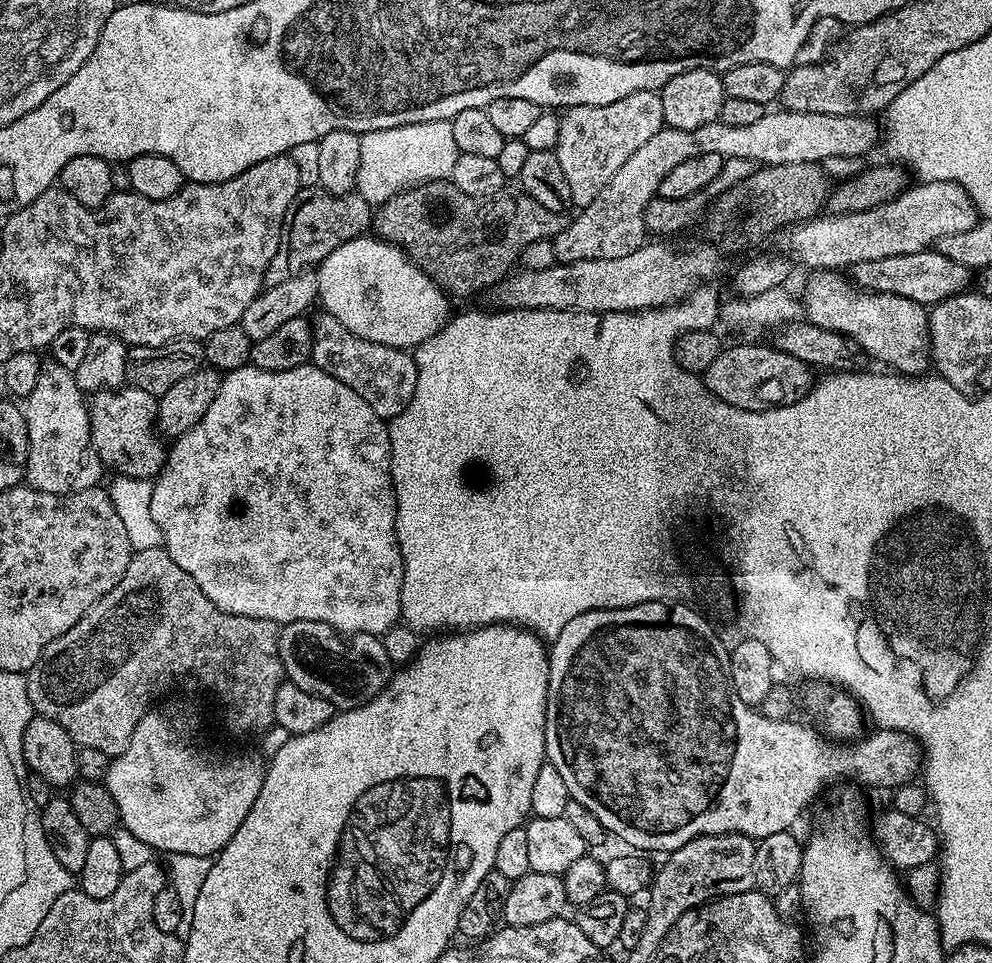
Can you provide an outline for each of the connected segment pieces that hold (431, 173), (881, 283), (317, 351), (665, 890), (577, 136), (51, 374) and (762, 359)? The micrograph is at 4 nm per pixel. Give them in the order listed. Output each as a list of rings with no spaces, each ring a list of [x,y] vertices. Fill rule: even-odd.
[[[431,120],[421,124],[407,124],[390,130],[365,132],[360,137],[362,154],[358,161],[355,191],[373,206],[403,193],[405,188],[424,184],[428,180],[447,180],[457,158],[454,130],[446,120]]]
[[[925,250],[914,254],[894,254],[890,258],[878,258],[853,264],[850,280],[855,287],[865,292],[898,294],[914,302],[931,306],[951,296],[958,296],[969,287],[974,276],[973,269],[962,266],[962,262],[950,262],[938,250]]]
[[[320,310],[316,317],[311,317],[312,325],[312,358],[311,363],[317,368],[326,370],[338,382],[346,382],[354,394],[362,394],[370,410],[380,416],[391,418],[405,408],[410,402],[416,385],[416,362],[411,351],[382,346],[370,342],[342,326],[338,318]]]
[[[740,832],[726,834],[693,835],[693,840],[685,842],[681,848],[673,847],[667,853],[664,865],[655,869],[647,889],[646,930],[642,930],[643,940],[648,944],[658,944],[666,934],[690,909],[716,899],[717,896],[729,896],[739,892],[753,891],[756,875],[754,874],[754,854],[757,841]]]
[[[659,91],[635,92],[606,106],[574,106],[560,116],[555,154],[570,186],[570,201],[577,209],[590,206],[614,174],[649,138],[665,128]]]
[[[48,358],[41,363],[38,374],[38,386],[23,401],[22,411],[28,427],[28,457],[24,466],[24,480],[27,487],[46,494],[70,494],[78,490],[95,488],[101,483],[105,465],[99,454],[92,449],[92,427],[90,426],[89,401],[86,394],[76,385],[76,373],[66,370],[66,366],[58,366]]]
[[[736,344],[733,348],[725,347],[720,351],[718,358],[714,358],[714,362],[710,362],[710,366],[702,373],[702,379],[705,388],[717,400],[726,402],[735,408],[760,410],[765,406],[793,404],[794,401],[801,400],[813,387],[814,379],[812,380],[812,375],[814,375],[814,372],[809,365],[790,354],[781,352],[779,347],[767,348],[764,344]]]

